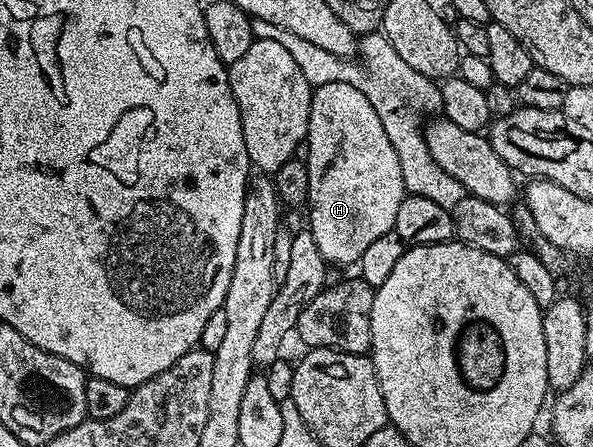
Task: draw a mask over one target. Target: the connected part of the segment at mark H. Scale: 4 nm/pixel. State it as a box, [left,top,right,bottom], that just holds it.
[305,82,407,267]

